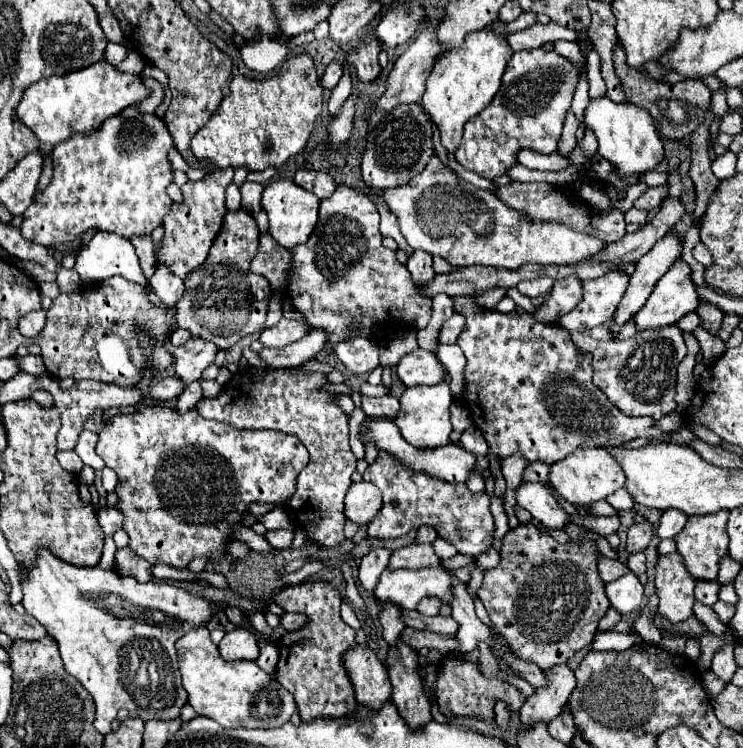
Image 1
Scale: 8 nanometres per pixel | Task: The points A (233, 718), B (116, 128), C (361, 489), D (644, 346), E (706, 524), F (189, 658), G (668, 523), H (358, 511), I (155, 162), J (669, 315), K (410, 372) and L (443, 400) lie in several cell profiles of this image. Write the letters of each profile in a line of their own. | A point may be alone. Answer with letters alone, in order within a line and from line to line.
A F
B I
C H
D
E
G
J
K
L

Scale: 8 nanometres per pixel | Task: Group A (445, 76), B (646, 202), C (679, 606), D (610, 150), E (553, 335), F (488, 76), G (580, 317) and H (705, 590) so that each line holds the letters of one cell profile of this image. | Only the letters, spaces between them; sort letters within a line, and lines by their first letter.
A F
B
C
D
E
G
H

